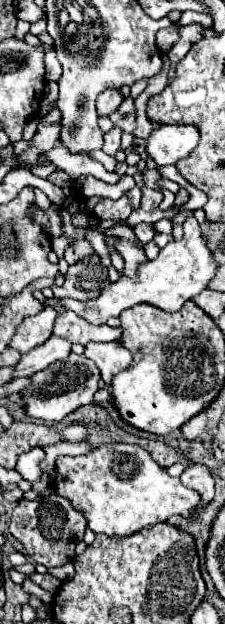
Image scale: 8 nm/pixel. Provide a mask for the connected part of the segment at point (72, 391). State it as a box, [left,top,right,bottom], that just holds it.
[22,354,100,422]

